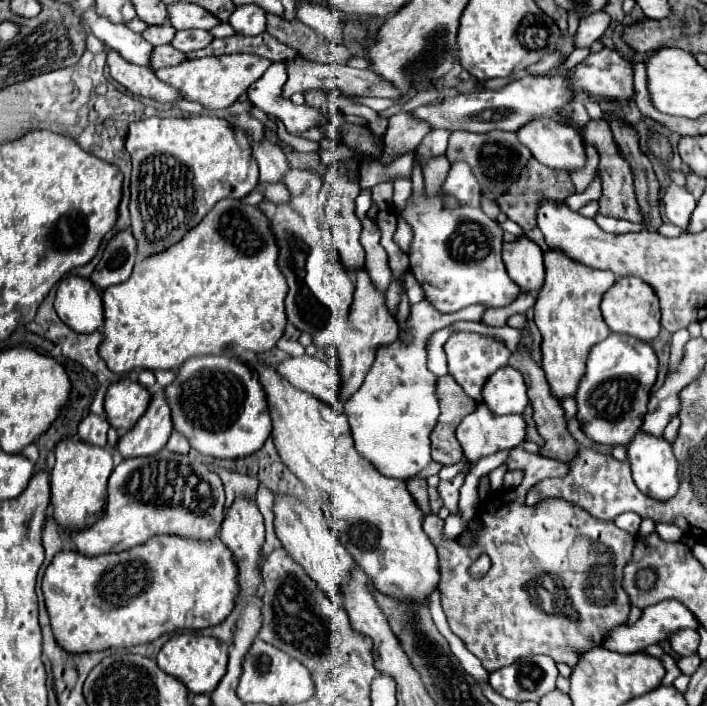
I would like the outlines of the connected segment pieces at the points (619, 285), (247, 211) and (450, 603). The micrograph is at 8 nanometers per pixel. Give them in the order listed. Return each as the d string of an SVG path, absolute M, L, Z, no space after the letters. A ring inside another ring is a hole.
M625 276L617 278L613 288L609 288L601 302L601 312L605 318L605 324L615 334L627 334L633 338L639 338L643 342L651 342L659 336L661 324L659 324L659 300L649 284L645 284L641 278Z
M225 198L213 206L199 226L189 230L181 242L163 254L149 256L135 264L129 282L109 286L103 294L105 340L99 348L109 370L125 374L137 368L177 370L187 358L203 354L269 352L287 326L285 294L287 282L279 268L279 246L271 222L259 206Z
M521 446L513 448L507 458L509 470L523 470L523 482L513 490L491 492L483 504L479 506L477 520L481 522L479 530L471 530L473 544L465 546L459 538L445 538L443 526L445 522L437 514L425 516L425 534L437 548L439 570L441 570L441 606L447 616L447 622L457 634L467 650L475 654L483 668L493 672L503 666L513 664L517 658L545 654L555 662L563 662L569 668L577 664L579 656L591 648L603 646L609 632L621 624L627 624L629 616L629 598L621 588L623 566L631 558L631 550L635 544L635 536L619 530L613 522L601 522L583 508L560 498L543 500L537 506L525 506L525 494L531 486L541 482L543 478L561 478L567 472L567 464L555 458L547 458L541 454L529 454ZM487 554L491 558L491 570L485 578L473 580L467 574L467 568L481 556Z

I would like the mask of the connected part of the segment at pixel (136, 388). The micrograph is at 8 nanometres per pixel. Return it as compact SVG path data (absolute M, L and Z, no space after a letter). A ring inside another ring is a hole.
M127 376L109 384L107 394L105 394L107 422L117 432L129 430L147 410L151 398L153 394L149 392L149 388L145 388L143 384Z

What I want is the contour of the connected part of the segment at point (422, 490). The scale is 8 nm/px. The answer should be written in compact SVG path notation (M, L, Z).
M411 478L411 480L407 480L407 488L413 494L413 498L419 502L423 512L429 514L429 506L427 506L427 482L423 478Z

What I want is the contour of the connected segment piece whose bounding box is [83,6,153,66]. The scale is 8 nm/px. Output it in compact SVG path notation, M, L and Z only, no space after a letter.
M93 6L83 14L85 22L91 26L91 32L109 44L113 50L121 54L127 62L133 62L137 66L149 66L149 54L153 54L153 46L145 42L145 38L125 26L113 24L107 18L97 18Z

